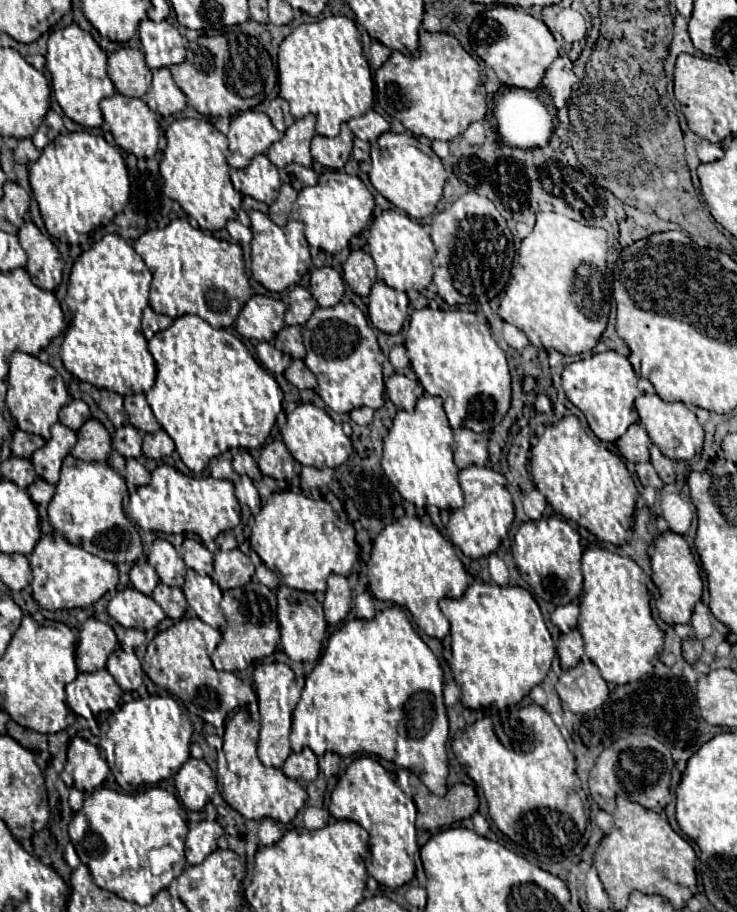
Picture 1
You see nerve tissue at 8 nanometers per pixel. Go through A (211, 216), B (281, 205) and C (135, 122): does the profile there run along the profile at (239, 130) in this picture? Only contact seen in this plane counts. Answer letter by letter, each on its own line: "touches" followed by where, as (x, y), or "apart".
A: touches (227, 151)
B: apart
C: apart

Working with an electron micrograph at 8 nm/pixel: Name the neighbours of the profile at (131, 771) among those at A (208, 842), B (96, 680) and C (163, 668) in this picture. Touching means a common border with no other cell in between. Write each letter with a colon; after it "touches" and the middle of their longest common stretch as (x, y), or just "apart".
A: apart
B: touches (115, 710)
C: touches (178, 701)

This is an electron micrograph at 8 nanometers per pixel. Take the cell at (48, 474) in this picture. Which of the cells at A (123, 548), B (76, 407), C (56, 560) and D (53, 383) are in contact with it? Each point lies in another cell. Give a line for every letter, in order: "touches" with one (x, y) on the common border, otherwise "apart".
A: touches (60, 468)
B: touches (67, 426)
C: apart
D: touches (50, 431)

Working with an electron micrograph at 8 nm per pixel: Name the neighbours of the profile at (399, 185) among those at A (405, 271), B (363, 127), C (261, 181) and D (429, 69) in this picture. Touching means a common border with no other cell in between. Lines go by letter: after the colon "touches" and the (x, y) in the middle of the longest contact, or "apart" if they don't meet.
A: touches (406, 214)
B: touches (380, 135)
C: apart
D: touches (415, 134)

